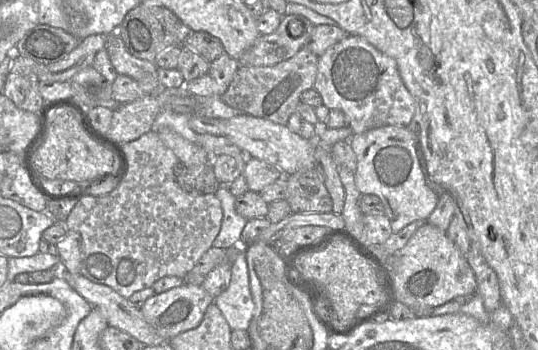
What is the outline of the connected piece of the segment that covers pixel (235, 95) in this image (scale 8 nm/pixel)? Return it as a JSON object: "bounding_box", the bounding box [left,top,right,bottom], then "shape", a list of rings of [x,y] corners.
{"bounding_box":[221,47,319,126],"shape":[[[302,47],[293,57],[273,66],[239,66],[227,91],[221,98],[228,106],[241,113],[286,126],[290,116],[296,112],[302,92],[314,86],[318,72],[318,61],[319,57],[317,55],[312,53],[308,48]]]}

